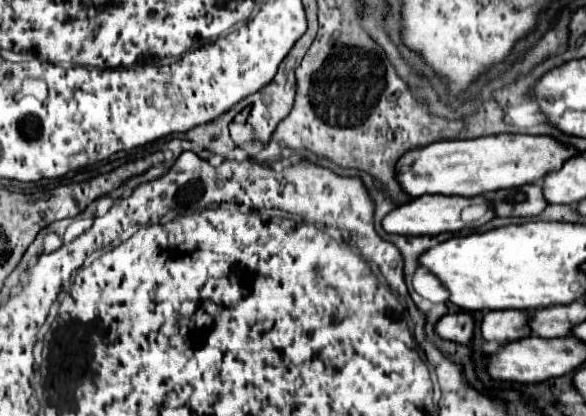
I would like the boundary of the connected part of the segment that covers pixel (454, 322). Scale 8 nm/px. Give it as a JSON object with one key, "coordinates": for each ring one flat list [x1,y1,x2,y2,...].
{"coordinates":[[464,311,454,313,454,315,444,315,436,323,436,333,448,341,470,343,474,337,474,317]]}

